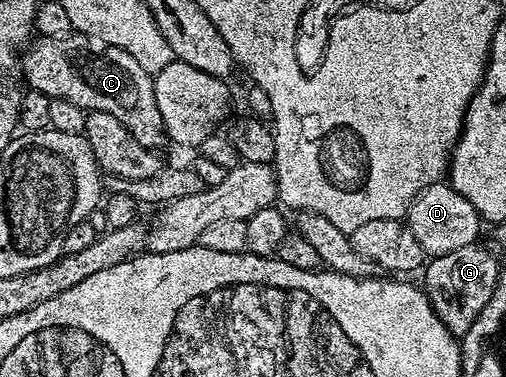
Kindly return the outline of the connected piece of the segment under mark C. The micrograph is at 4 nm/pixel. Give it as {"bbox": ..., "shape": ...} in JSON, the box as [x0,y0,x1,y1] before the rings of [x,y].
{"bbox":[20,34,167,150],"shape":[[[73,34],[68,40],[37,38],[24,49],[20,62],[24,83],[32,91],[47,94],[50,100],[75,102],[75,106],[84,108],[86,112],[102,112],[111,114],[111,118],[119,118],[119,122],[123,122],[123,126],[131,130],[139,146],[161,150],[161,147],[167,144],[163,114],[159,114],[159,102],[155,102],[153,76],[147,70],[143,70],[143,66],[139,66],[139,62],[135,62],[135,58],[127,54],[127,50],[80,34]]]}

